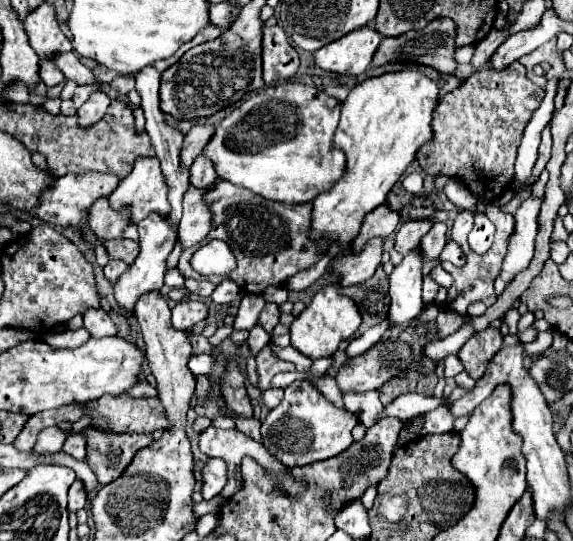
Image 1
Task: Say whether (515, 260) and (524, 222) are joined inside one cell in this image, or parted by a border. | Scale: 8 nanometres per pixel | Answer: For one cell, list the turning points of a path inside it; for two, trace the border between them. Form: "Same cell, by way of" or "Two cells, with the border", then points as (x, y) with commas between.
Same cell, by way of (520, 241)

